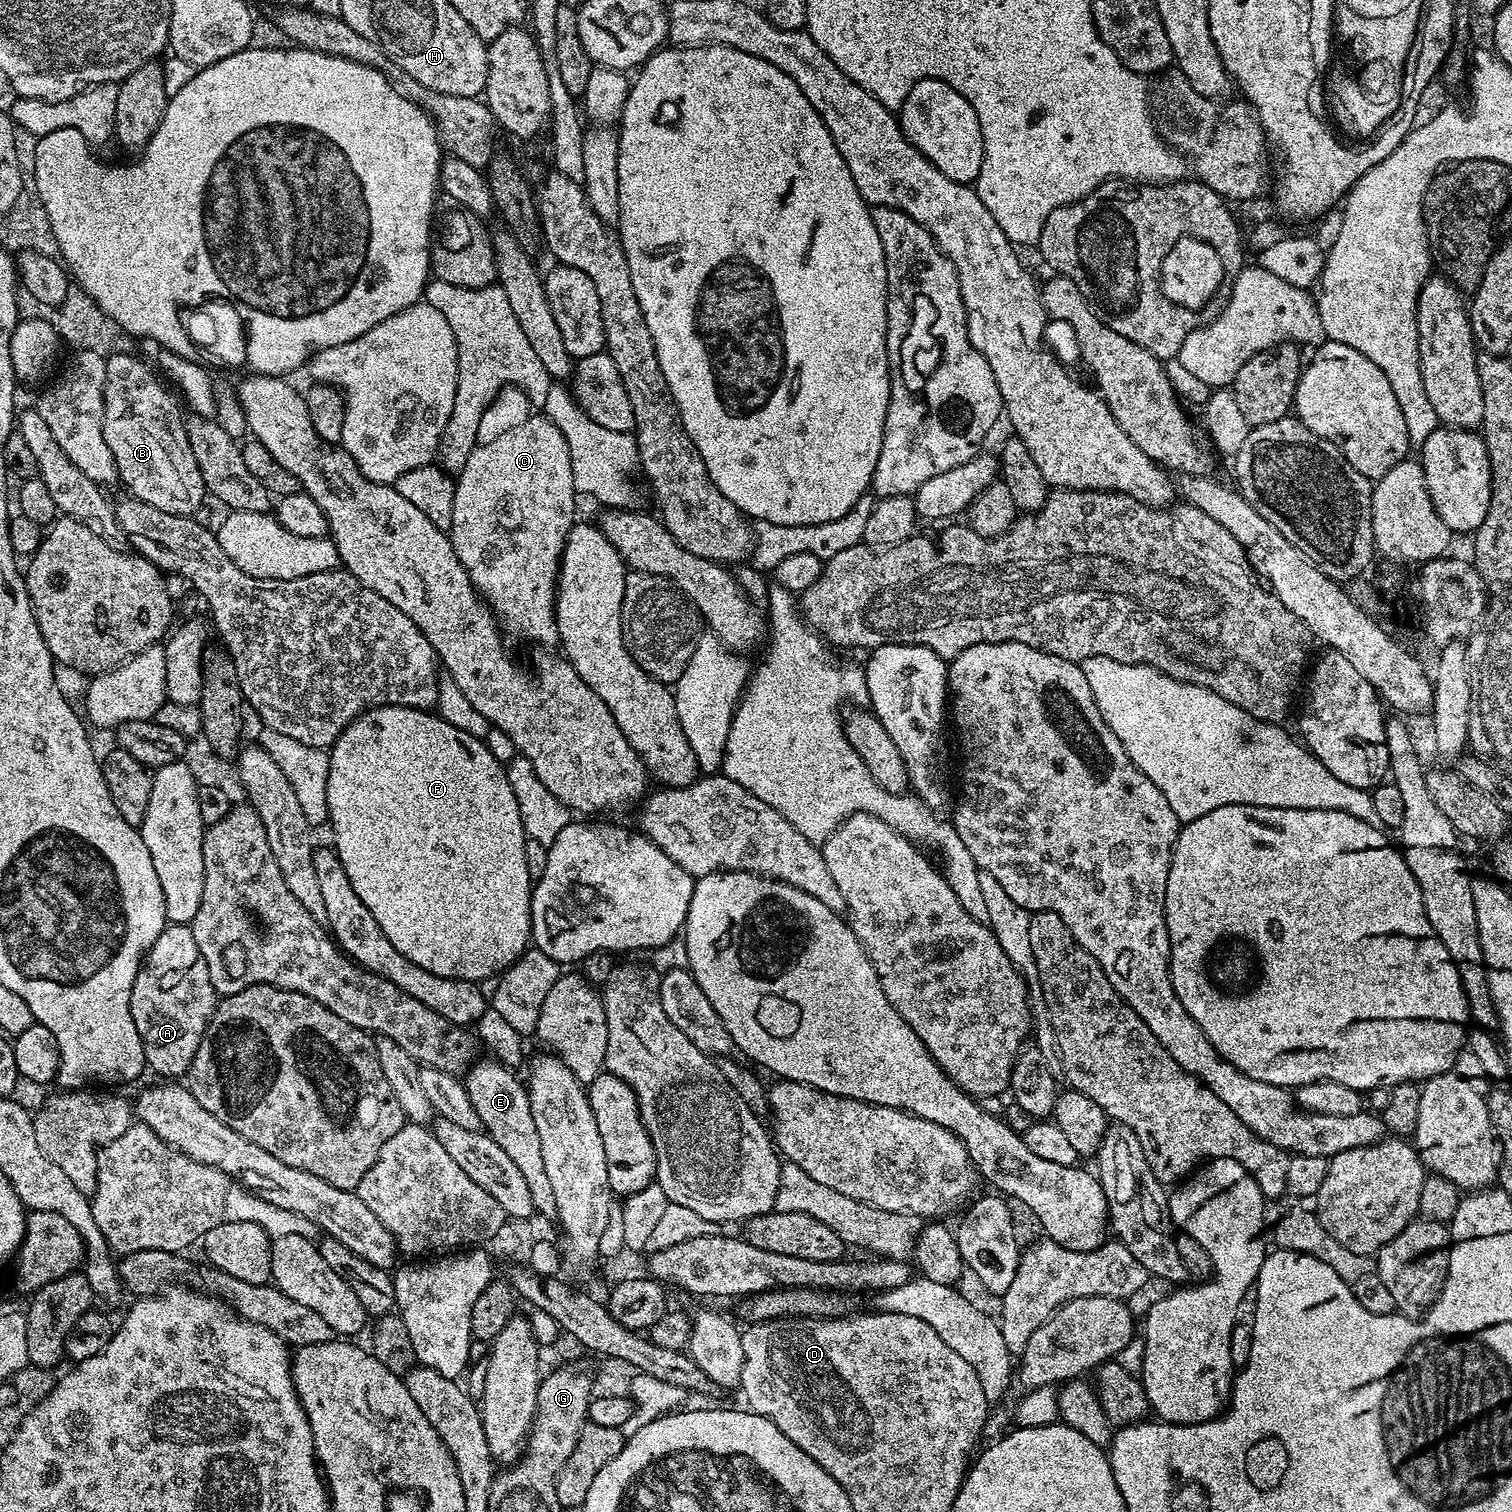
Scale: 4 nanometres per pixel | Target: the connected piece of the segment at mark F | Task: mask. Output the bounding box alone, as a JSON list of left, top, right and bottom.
[326,704,534,981]

